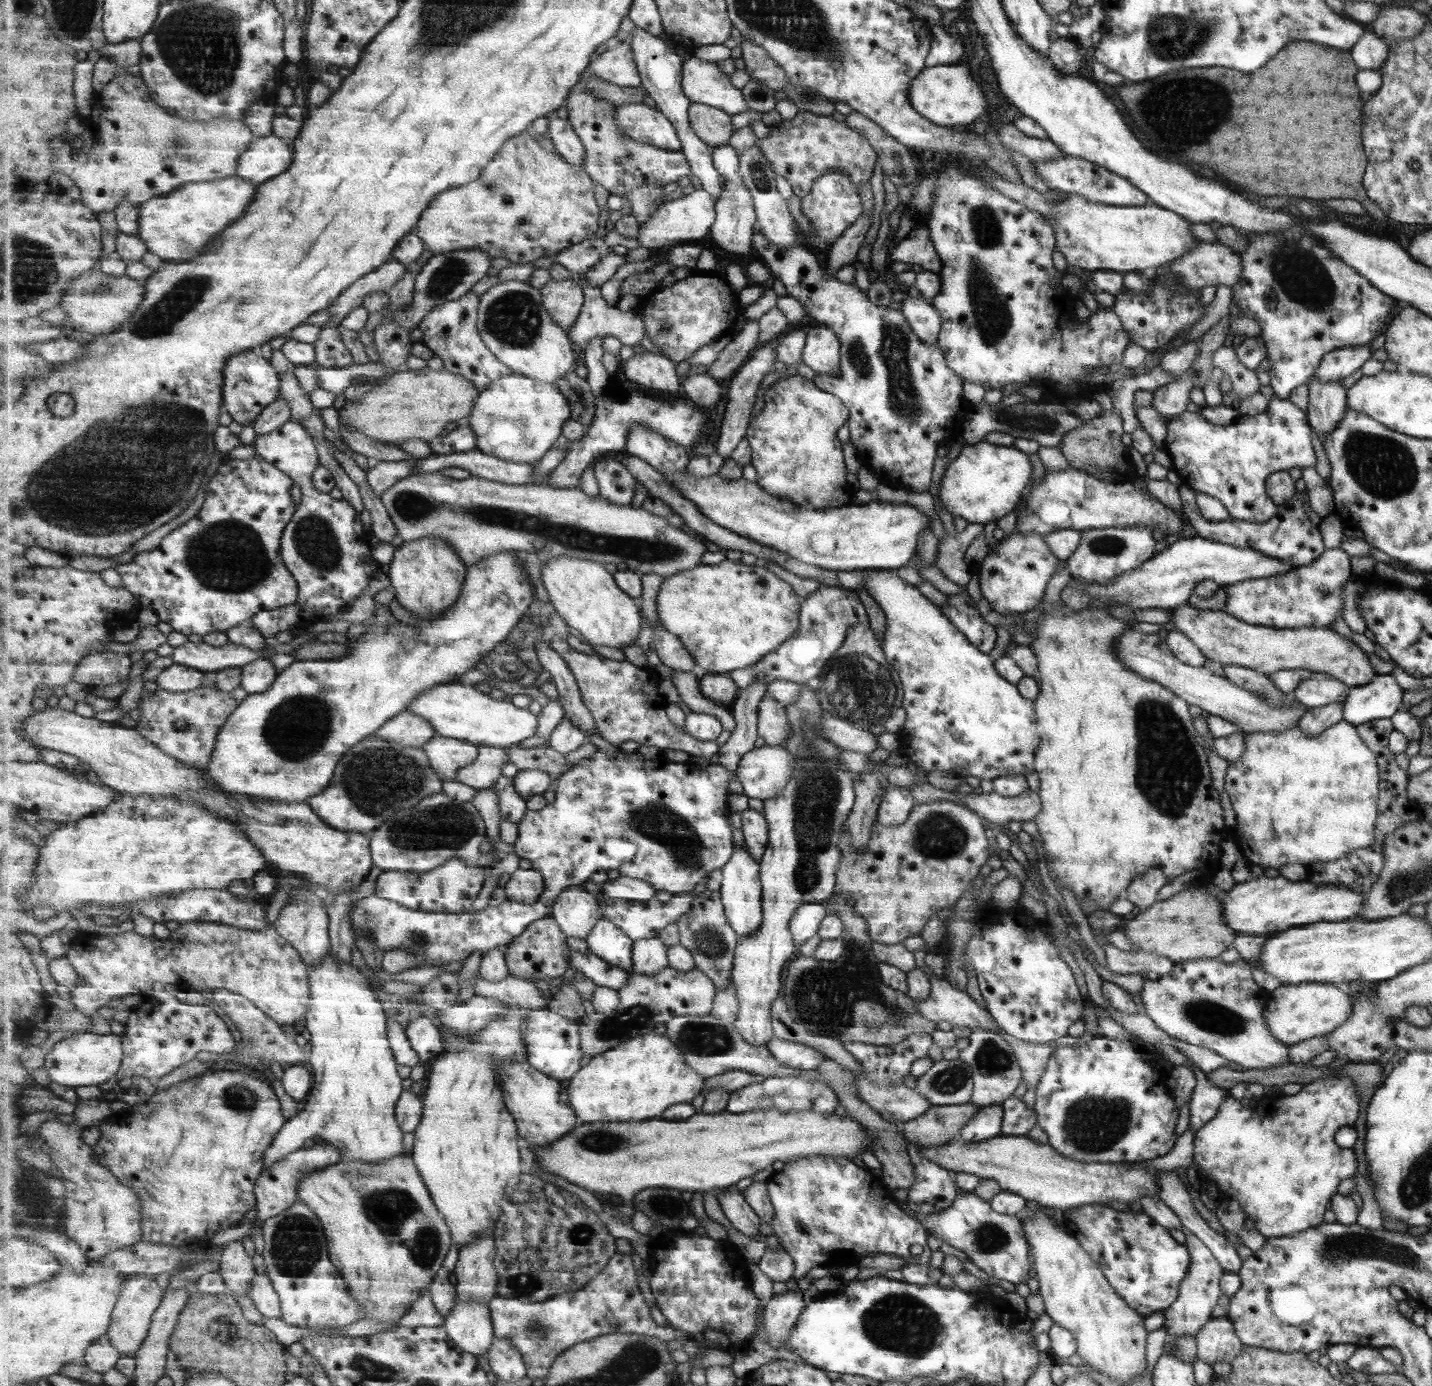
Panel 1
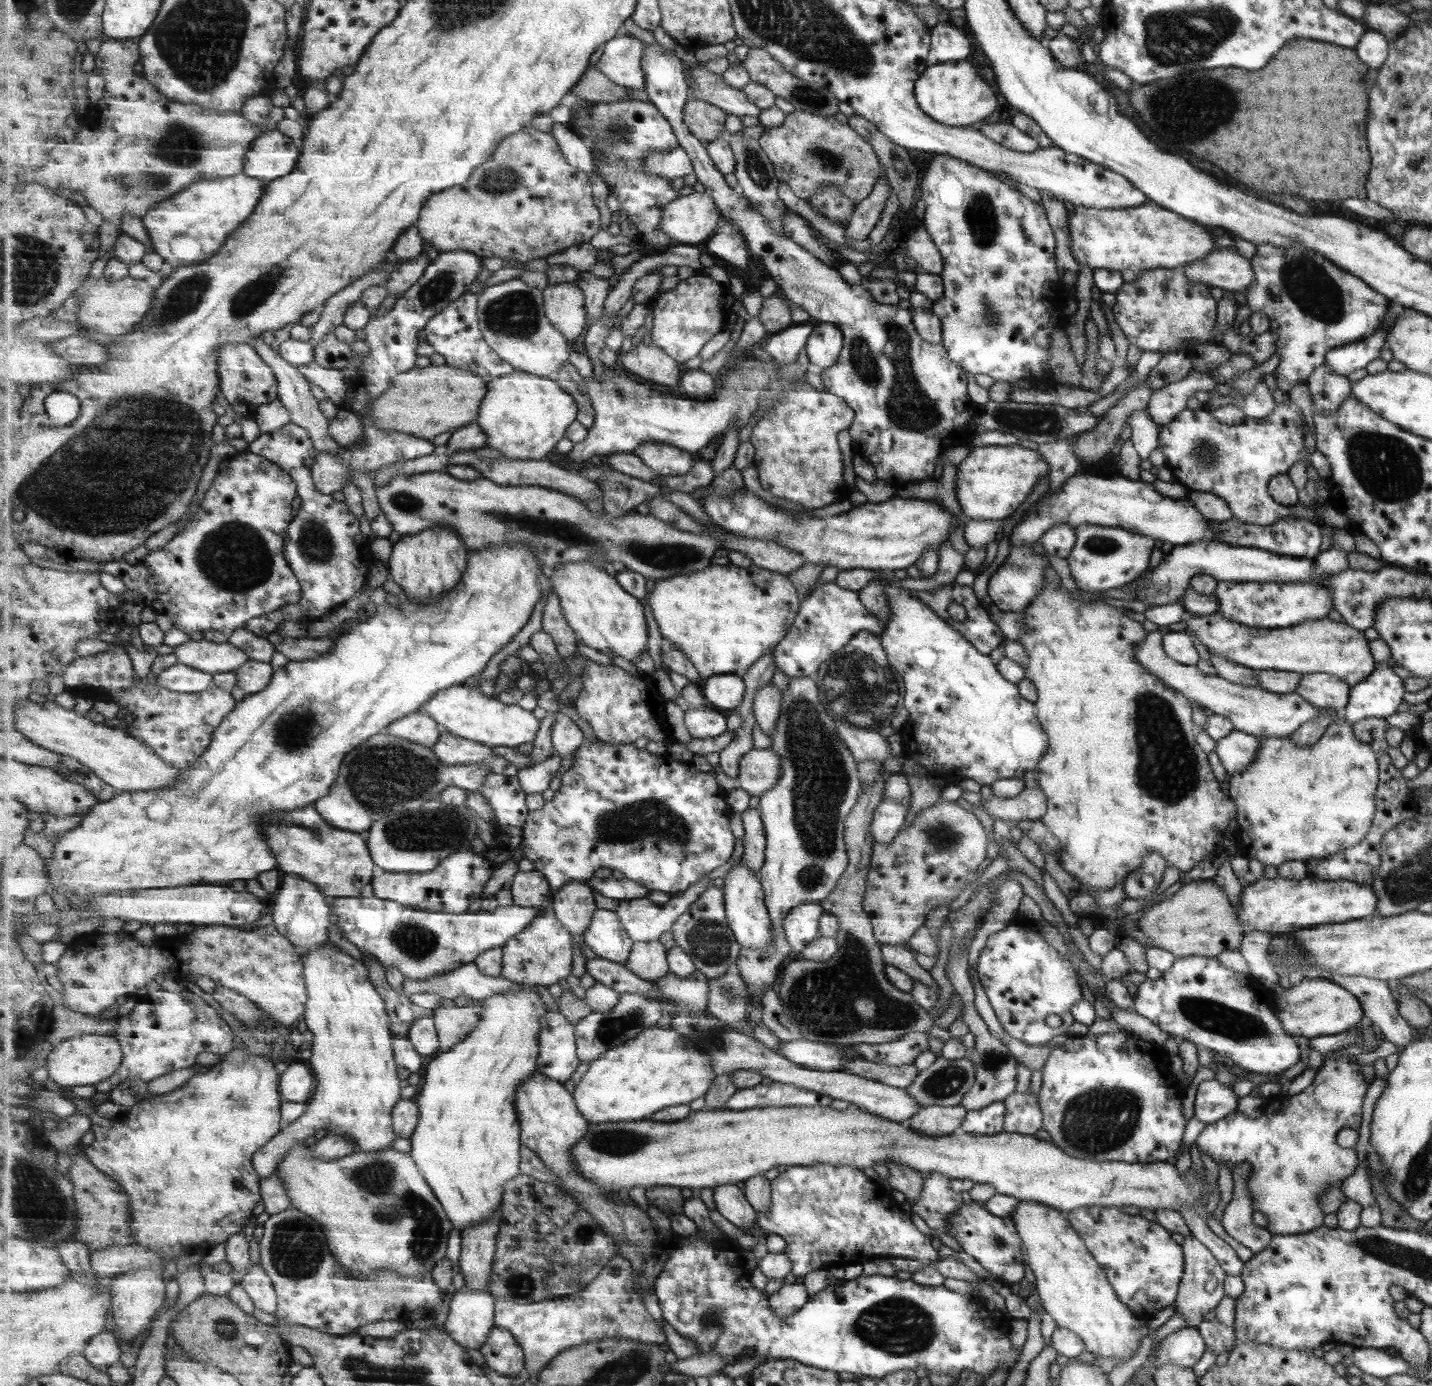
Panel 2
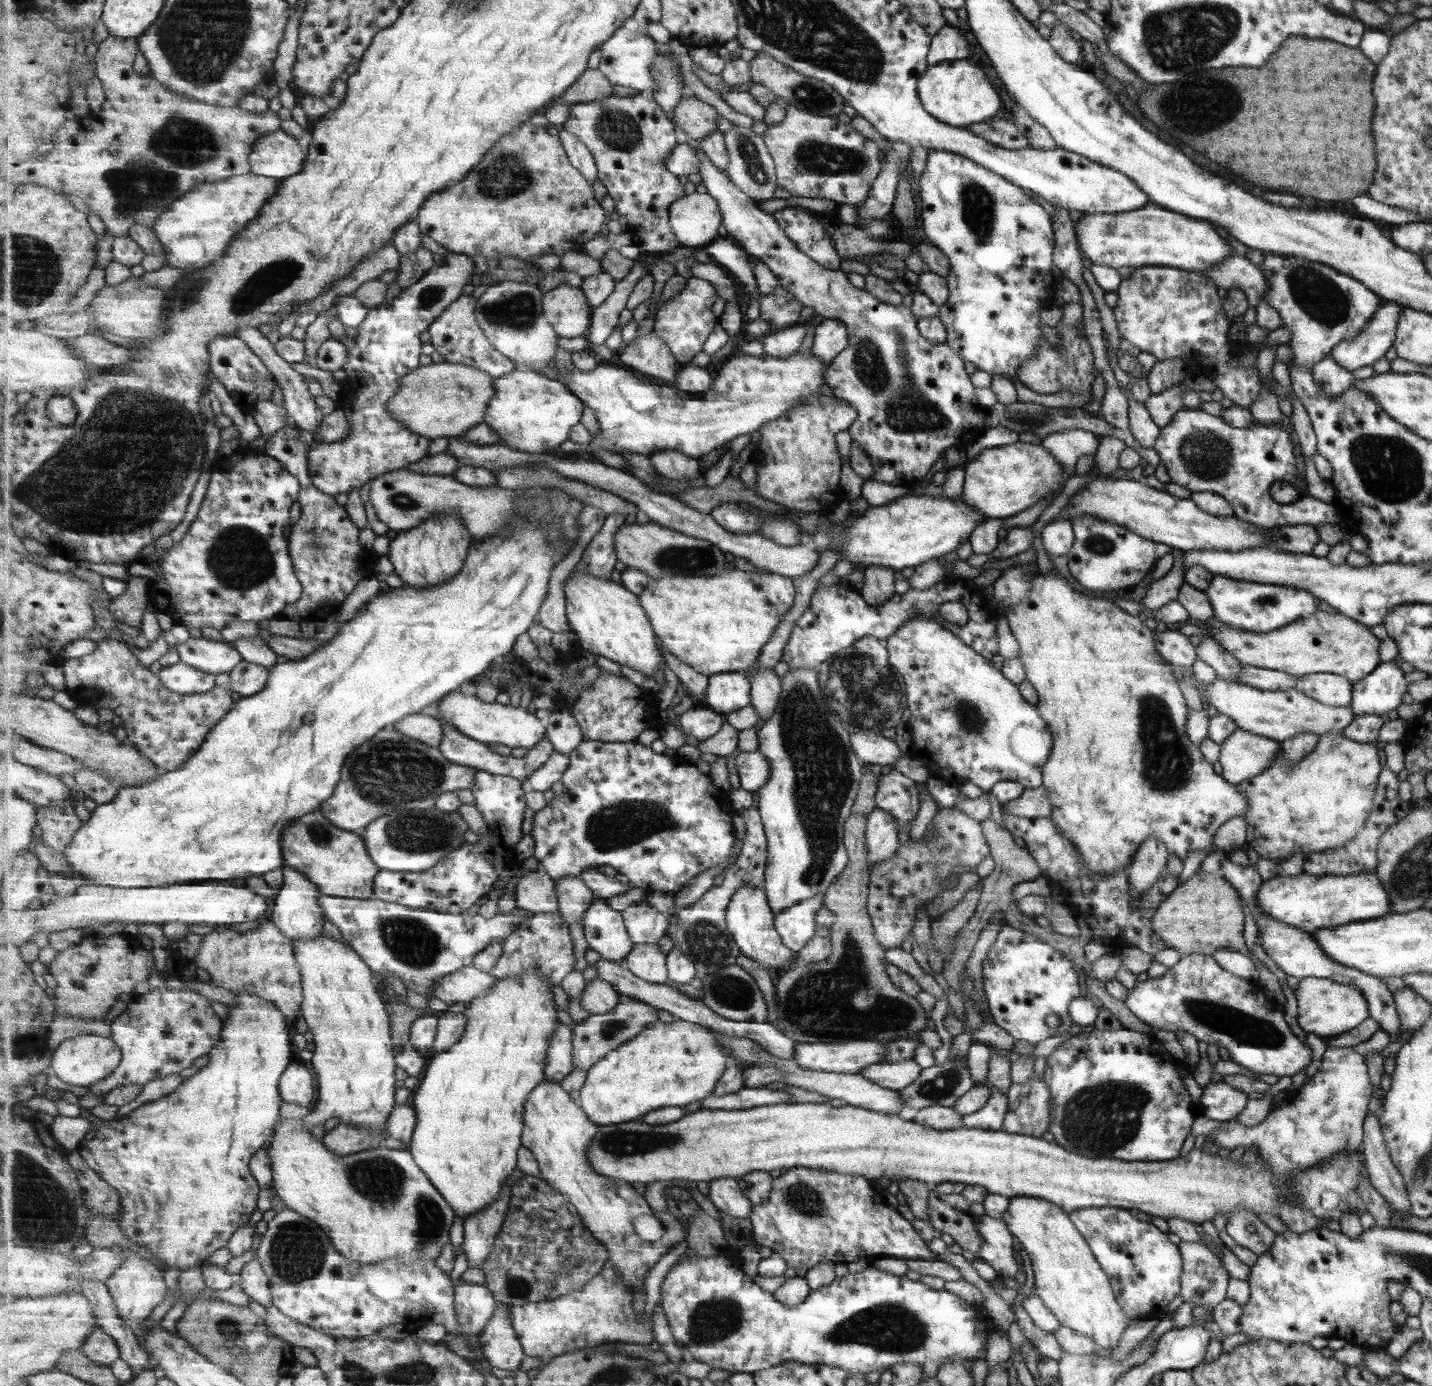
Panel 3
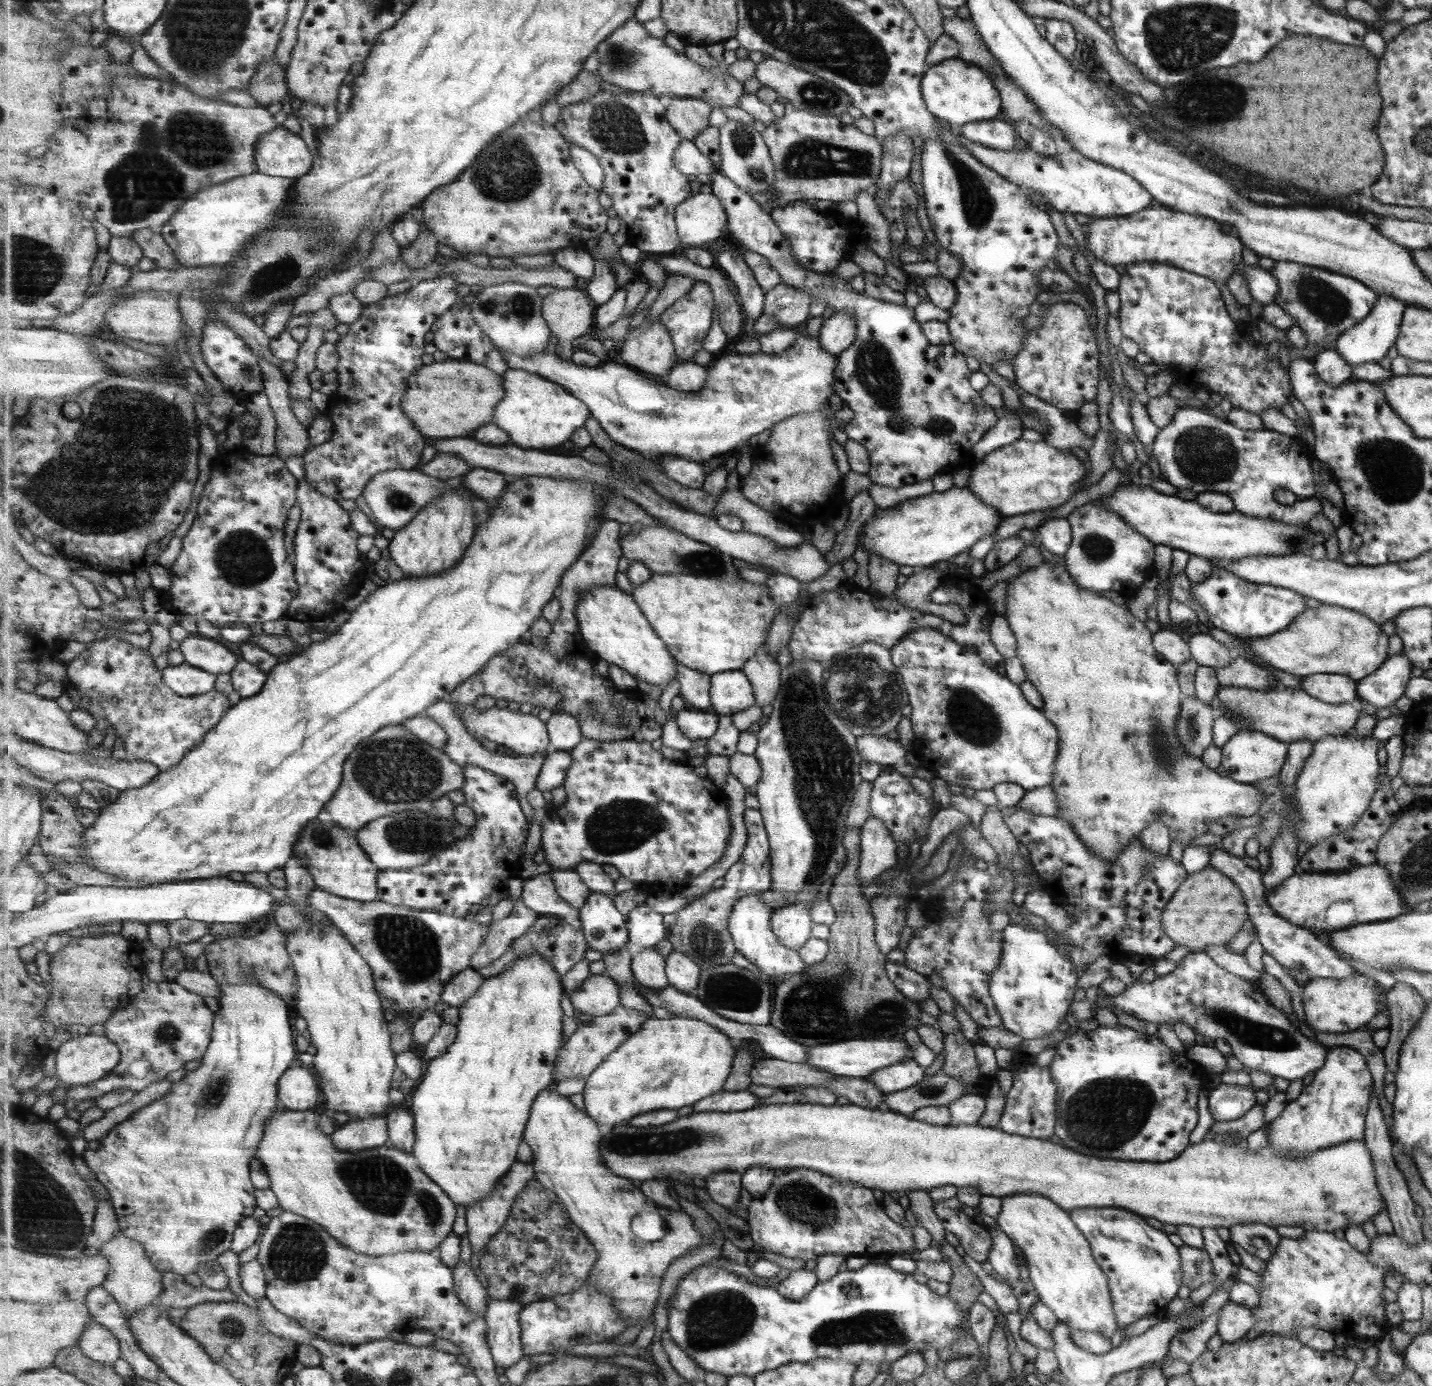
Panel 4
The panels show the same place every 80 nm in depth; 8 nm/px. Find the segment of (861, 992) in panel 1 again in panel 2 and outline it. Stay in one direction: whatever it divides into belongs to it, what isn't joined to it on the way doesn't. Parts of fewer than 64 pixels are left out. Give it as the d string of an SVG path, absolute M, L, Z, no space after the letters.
M885 773L871 782L871 786L862 786L862 793L855 802L854 809L846 816L845 847L849 864L845 872L838 878L835 888L828 898L820 902L822 910L838 920L838 931L835 936L837 952L827 961L808 961L798 959L782 969L779 983L779 994L785 1003L785 1013L793 1018L793 1022L801 1030L802 1038L812 1042L819 1042L835 1046L854 1046L855 1044L879 1045L894 1042L907 1033L927 1033L931 1028L933 1018L919 1004L915 1003L906 991L900 991L883 974L884 962L881 958L880 944L873 938L872 926L867 915L861 909L863 892L868 869L868 862L873 847L873 838L869 832L873 811L883 800L885 789Z

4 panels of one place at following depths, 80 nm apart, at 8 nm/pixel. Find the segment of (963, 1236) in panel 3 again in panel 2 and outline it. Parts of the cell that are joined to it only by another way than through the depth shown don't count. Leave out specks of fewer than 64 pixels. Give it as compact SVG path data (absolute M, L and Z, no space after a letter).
M931 1171L923 1177L918 1199L910 1204L910 1212L917 1214L930 1228L931 1234L953 1252L962 1252L957 1241L948 1233L946 1218L963 1203L961 1194L949 1186L950 1178Z

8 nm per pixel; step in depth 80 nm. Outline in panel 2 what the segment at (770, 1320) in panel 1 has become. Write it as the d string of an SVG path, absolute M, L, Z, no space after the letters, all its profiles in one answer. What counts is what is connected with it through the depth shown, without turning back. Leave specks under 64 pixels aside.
M803 1281L784 1284L777 1292L769 1296L769 1303L779 1317L791 1317L807 1305L807 1288Z

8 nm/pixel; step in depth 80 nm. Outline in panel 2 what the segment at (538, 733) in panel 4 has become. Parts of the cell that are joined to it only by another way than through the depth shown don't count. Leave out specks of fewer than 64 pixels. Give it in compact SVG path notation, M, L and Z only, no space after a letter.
M472 683L455 685L439 691L422 706L421 710L430 714L431 718L434 718L439 726L450 734L492 748L517 748L525 742L534 742L542 725L542 720L539 720L532 711L524 710L517 705L517 702L503 704L501 700L479 692Z

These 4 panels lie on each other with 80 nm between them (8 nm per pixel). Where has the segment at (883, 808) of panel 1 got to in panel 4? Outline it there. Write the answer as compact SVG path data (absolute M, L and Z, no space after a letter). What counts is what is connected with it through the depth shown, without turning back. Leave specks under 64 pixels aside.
M867 817L866 822L859 828L859 847L858 877L864 882L864 886L870 884L872 878L881 871L893 868L897 862L895 842L889 830L885 830L885 826L879 820L875 820L875 817Z

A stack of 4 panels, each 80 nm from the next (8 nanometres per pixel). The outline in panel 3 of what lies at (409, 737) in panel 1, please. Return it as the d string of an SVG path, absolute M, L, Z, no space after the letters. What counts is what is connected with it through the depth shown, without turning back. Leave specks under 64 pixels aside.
M427 711L406 716L392 727L415 740L438 748L444 737L442 723L432 712Z

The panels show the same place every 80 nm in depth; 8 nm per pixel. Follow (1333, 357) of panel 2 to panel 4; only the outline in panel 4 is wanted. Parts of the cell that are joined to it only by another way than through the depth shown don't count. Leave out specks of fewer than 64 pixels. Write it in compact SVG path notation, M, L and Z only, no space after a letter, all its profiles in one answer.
M1379 295L1375 301L1374 309L1370 311L1365 319L1351 329L1345 330L1334 341L1335 352L1343 356L1349 367L1354 368L1364 363L1377 363L1387 355L1388 350L1394 346L1398 329L1400 326L1404 302L1395 300L1385 295Z

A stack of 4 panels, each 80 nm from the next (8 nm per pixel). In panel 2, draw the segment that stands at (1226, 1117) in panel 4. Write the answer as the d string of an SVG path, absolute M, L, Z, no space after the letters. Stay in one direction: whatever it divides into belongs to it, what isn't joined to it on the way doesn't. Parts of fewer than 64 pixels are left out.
M1216 1078L1203 1080L1195 1088L1194 1117L1203 1124L1219 1121L1233 1109L1241 1108L1242 1100L1225 1083Z

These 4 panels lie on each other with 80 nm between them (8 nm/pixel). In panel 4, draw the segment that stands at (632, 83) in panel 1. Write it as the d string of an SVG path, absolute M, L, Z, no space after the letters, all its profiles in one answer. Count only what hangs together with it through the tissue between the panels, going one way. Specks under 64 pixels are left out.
M636 18L627 21L621 28L618 28L606 41L603 41L597 50L599 58L599 69L597 70L603 81L616 85L627 91L655 94L662 99L675 97L689 97L701 99L715 106L738 106L738 100L745 94L743 92L743 83L737 79L733 79L731 75L727 75L726 71L718 68L706 68L695 62L693 58L689 58L685 53L679 55L673 48L665 44L663 39L655 38L649 35Z

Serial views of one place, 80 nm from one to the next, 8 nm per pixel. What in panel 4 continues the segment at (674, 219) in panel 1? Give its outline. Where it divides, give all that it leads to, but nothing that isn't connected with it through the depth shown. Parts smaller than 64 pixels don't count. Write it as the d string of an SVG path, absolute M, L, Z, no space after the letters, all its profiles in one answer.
M712 192L691 195L676 210L683 247L703 247L703 244L724 238L727 221L722 199Z

